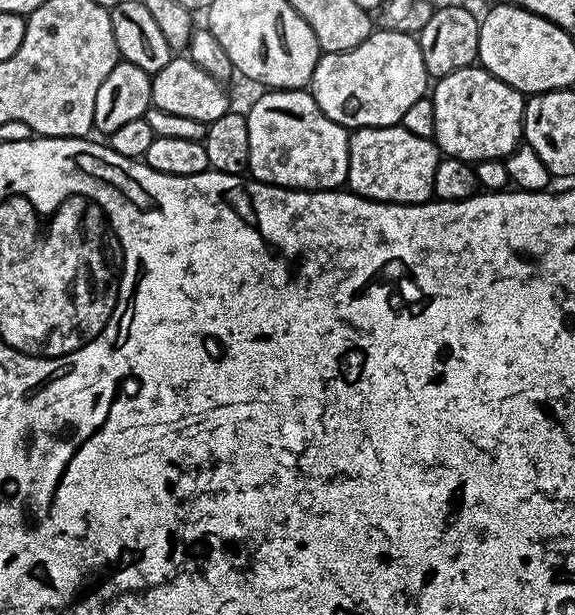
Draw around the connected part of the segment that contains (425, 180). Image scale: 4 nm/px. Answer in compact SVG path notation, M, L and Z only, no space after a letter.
M401 125L361 127L352 130L349 135L349 173L346 186L355 194L378 203L425 203L434 196L433 176L437 174L440 158L441 152L432 140L417 137L417 133L409 133L409 129Z

